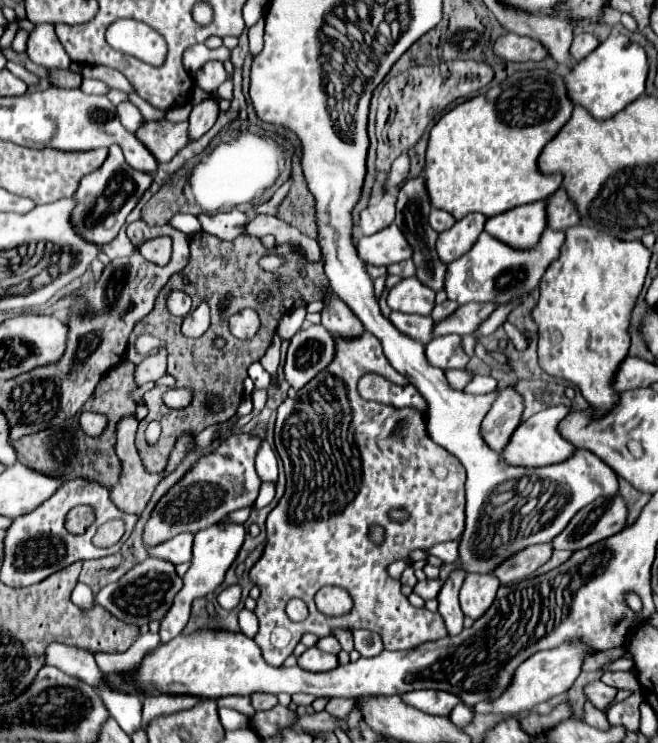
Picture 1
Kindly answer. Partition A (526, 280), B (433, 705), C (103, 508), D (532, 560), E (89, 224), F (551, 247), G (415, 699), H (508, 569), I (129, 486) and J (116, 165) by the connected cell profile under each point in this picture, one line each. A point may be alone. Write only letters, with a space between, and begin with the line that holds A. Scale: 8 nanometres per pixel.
A F
B G
C
D H
E J
I

